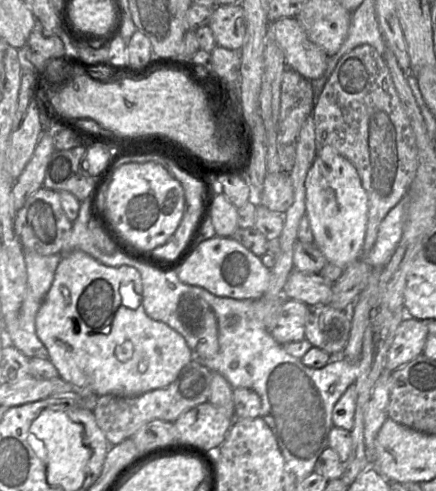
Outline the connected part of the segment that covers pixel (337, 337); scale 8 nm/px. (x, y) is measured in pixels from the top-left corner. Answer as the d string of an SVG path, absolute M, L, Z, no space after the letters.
M309 305L305 339L330 355L341 354L350 337L352 306L339 310L330 305Z

